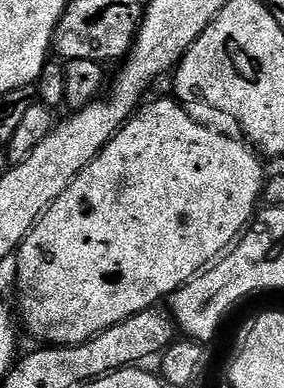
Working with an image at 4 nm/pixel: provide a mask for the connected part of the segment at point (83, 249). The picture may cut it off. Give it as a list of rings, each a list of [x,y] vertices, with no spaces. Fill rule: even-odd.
[[[169,97],[170,99],[158,99],[155,103],[147,102],[145,106],[141,108],[137,113],[130,116],[126,120],[125,125],[123,125],[117,133],[112,137],[112,141],[106,145],[106,147],[101,151],[101,153],[96,156],[88,166],[81,171],[81,173],[75,177],[73,181],[68,185],[68,189],[64,189],[64,193],[60,193],[60,197],[56,197],[56,201],[48,208],[48,210],[42,212],[42,218],[35,223],[34,227],[30,232],[27,233],[25,239],[22,241],[22,246],[18,248],[16,252],[16,260],[18,259],[18,311],[17,314],[20,316],[22,314],[22,319],[26,322],[26,331],[34,339],[39,339],[39,344],[49,345],[50,347],[77,347],[79,343],[88,341],[92,337],[96,337],[100,333],[104,333],[104,329],[108,329],[112,325],[116,325],[120,321],[124,321],[128,317],[132,317],[136,313],[141,311],[148,311],[159,306],[158,303],[161,301],[169,300],[170,296],[174,292],[180,290],[180,288],[189,281],[193,279],[195,275],[206,270],[207,267],[211,266],[249,228],[256,212],[260,207],[260,200],[264,195],[264,188],[268,182],[268,174],[262,168],[263,160],[260,158],[257,151],[250,146],[249,143],[243,141],[241,138],[229,139],[226,135],[221,135],[218,131],[213,131],[210,127],[205,127],[202,123],[197,123],[188,112],[185,111],[183,104],[179,102],[177,98]]]

